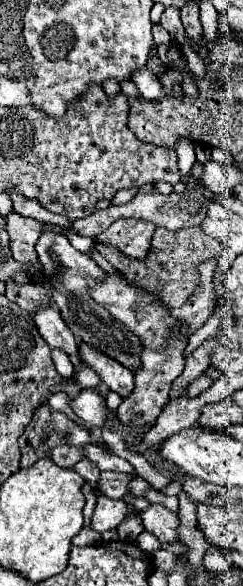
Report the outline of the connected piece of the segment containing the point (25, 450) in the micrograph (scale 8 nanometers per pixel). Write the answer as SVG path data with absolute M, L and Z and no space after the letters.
M42 405L36 409L32 421L26 425L22 437L20 437L20 449L22 449L22 459L20 467L28 467L36 463L38 459L52 459L60 467L74 467L82 457L82 447L90 445L90 431L86 427L76 425L72 419L68 419L64 413L50 409L50 405Z

